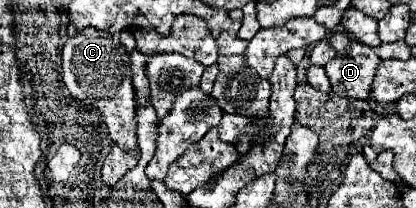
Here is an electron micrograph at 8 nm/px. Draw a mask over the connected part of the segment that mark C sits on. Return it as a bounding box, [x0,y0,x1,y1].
[62,28,138,150]

